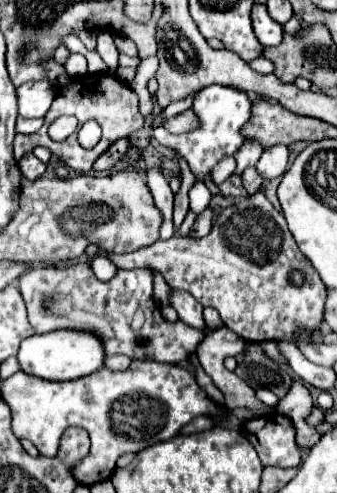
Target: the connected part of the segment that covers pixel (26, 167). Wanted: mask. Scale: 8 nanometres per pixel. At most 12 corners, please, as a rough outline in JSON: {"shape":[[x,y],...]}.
{"shape":[[26,153],[18,167],[26,179],[38,179],[44,163],[34,153]]}

